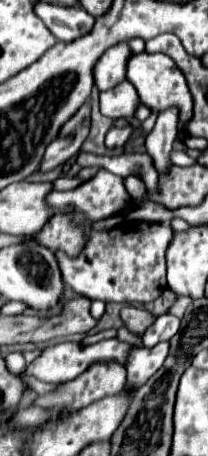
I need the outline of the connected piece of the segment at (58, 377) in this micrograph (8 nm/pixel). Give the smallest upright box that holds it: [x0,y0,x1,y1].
[28,339,126,383]

